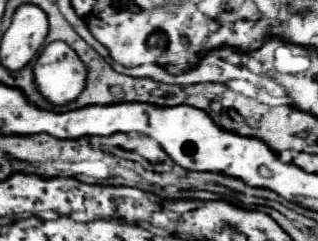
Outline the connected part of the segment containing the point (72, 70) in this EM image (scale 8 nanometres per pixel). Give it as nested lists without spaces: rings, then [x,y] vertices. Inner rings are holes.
[[[53,41],[37,57],[33,77],[39,93],[49,103],[67,105],[85,89],[87,67],[65,41]]]

